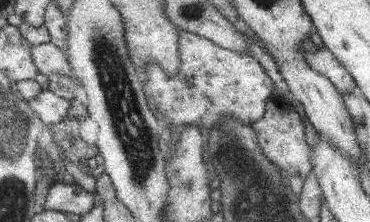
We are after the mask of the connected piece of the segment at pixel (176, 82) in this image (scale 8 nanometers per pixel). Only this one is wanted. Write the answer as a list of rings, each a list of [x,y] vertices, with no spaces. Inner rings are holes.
[[[181,29],[182,68],[176,76],[170,76],[160,64],[151,62],[147,68],[145,93],[149,107],[154,110],[162,127],[172,122],[174,127],[182,124],[198,125],[212,130],[217,120],[234,117],[253,125],[268,110],[267,103],[272,92],[270,76],[252,54],[232,52],[222,48],[198,33]]]

